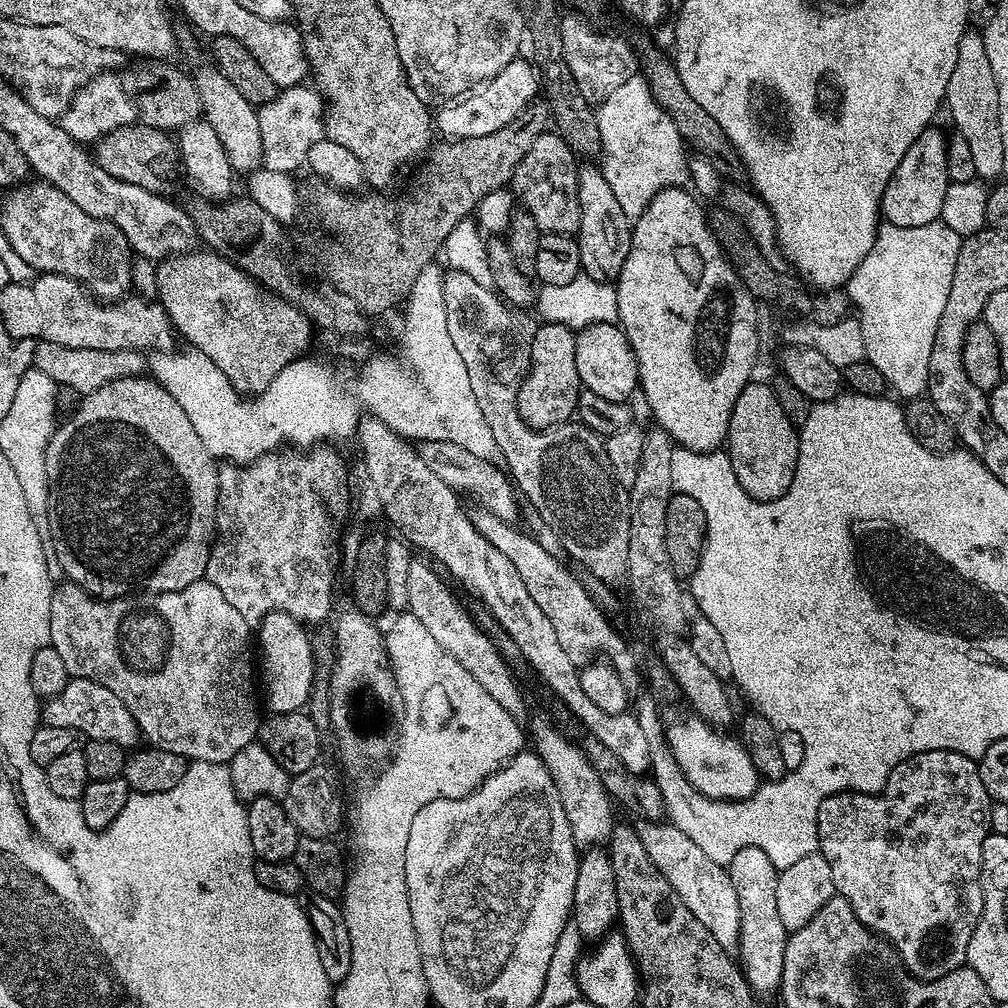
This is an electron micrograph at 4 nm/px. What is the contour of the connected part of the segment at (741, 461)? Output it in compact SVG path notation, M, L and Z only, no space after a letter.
M751 380L743 388L731 411L726 444L738 484L752 500L776 501L788 492L797 466L799 431L788 421L767 381Z

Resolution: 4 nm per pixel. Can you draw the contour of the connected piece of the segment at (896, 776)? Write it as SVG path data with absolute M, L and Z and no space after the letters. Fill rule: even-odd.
M930 750L919 752L906 758L889 774L884 789L878 793L870 792L839 792L826 798L818 806L816 819L816 839L820 855L830 862L830 874L834 874L836 892L843 896L854 914L871 932L883 937L895 948L900 962L905 969L915 969L924 976L937 976L952 965L958 964L964 952L964 946L970 944L977 922L982 914L982 886L980 885L980 863L982 862L982 842L990 834L990 814L993 799L989 796L986 786L982 786L980 769L977 761L971 756L963 756L950 750Z

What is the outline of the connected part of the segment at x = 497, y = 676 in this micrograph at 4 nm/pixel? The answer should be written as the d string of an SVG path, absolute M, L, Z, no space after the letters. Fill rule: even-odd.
M413 558L410 562L410 578L406 582L406 594L408 595L407 611L434 637L434 642L450 654L461 666L470 673L471 677L484 687L488 694L503 710L508 711L515 718L523 717L524 696L512 677L509 661L497 648L493 637L487 636L474 621L468 617L467 612L460 606L455 594L448 589L449 581L427 559Z

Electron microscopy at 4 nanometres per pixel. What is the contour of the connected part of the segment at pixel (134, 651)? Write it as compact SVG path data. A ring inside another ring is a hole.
M207 578L194 582L185 588L179 588L177 592L156 592L148 594L144 604L140 600L128 600L129 598L113 598L102 600L90 595L84 588L79 588L77 584L71 582L57 583L52 589L52 601L50 602L50 646L58 650L62 657L62 662L66 662L66 670L69 677L81 680L93 680L106 690L114 690L118 698L134 714L134 722L138 722L140 735L153 748L170 750L174 754L184 757L191 762L201 760L202 762L214 762L217 766L227 765L247 744L253 743L257 739L260 730L261 713L256 713L256 696L258 700L258 688L252 685L252 660L254 664L254 640L248 637L250 625L226 602L226 597L222 595L222 590L214 586Z

